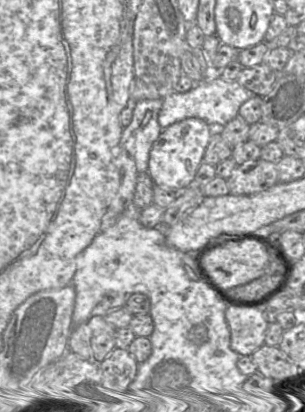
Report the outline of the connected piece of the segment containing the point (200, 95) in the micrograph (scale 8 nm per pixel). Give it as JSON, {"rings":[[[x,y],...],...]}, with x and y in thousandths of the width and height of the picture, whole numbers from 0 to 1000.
{"rings":[[[675,192],[610,223],[570,223],[531,240],[518,296],[538,313],[610,286],[652,286],[698,308],[725,308],[780,282],[790,255],[836,228],[774,194]]]}

